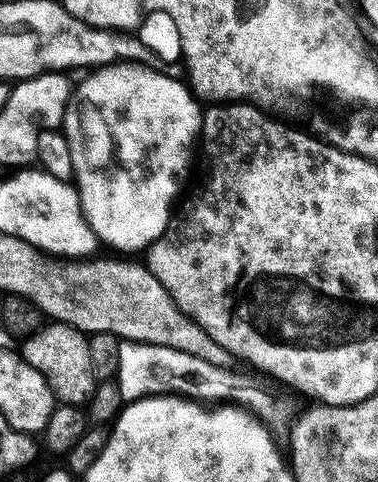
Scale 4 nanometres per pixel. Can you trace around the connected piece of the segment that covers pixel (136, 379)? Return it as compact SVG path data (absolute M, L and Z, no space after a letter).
M124 342L118 350L118 370L114 378L121 388L124 402L144 400L147 396L179 396L192 402L214 400L210 402L239 402L244 406L252 406L248 404L255 402L255 390L247 388L234 373L226 371L219 364L194 358L194 354L182 354L182 350Z

